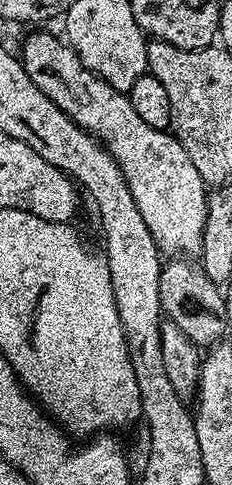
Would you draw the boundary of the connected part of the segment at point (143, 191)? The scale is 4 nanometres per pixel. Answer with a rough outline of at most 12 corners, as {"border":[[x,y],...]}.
{"border":[[60,35],[21,61],[117,160],[167,256],[195,256],[208,186],[174,133],[149,128]]}

